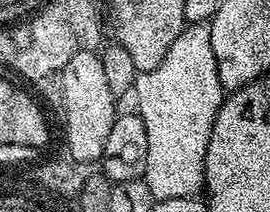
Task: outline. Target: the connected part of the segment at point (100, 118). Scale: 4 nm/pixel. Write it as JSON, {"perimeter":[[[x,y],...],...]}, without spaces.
{"perimeter":[[[78,49],[62,72],[66,103],[62,116],[67,121],[67,150],[72,155],[67,154],[76,163],[98,163],[103,156],[105,140],[109,140],[109,128],[113,128],[117,117],[117,98],[109,90],[100,55],[93,50]]]}

